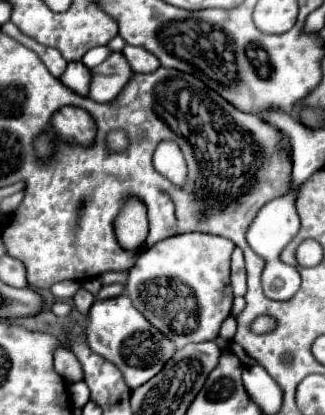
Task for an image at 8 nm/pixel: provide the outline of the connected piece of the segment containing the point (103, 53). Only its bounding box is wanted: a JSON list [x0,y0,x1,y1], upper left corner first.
[83,46,111,68]

